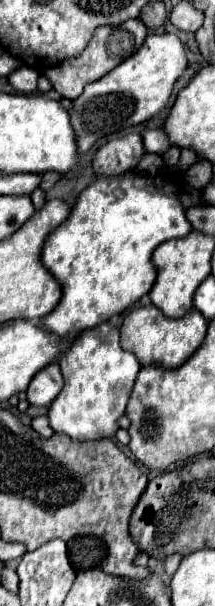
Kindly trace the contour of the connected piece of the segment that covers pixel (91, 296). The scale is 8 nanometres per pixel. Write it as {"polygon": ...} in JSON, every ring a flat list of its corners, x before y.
{"polygon":[[122,174,98,178,80,192,68,220,60,228,50,232,42,248,42,264,62,288,62,298,54,312,40,320,40,324,44,324,48,332,64,336,72,330,96,328,110,316,124,312,150,292,156,280,156,268,152,264,152,252,156,250,156,246,170,238,182,238,192,230,178,200,178,190,178,184,174,184,174,180,166,176,150,178,140,174]]}

